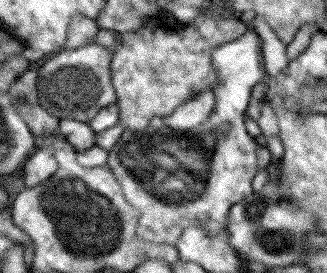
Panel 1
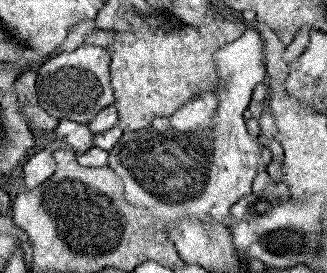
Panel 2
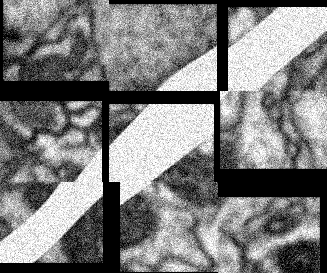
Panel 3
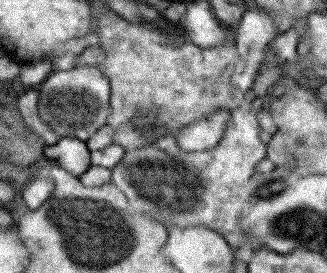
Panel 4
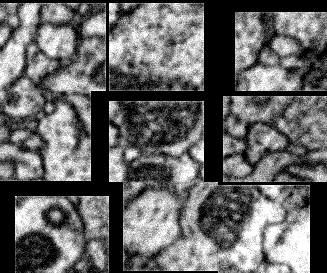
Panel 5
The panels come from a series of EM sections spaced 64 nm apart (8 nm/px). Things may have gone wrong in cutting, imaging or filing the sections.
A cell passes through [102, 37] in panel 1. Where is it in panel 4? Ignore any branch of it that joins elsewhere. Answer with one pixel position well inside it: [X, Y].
[92, 57]

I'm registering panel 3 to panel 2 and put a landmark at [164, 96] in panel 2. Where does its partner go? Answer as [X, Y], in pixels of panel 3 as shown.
[144, 65]

